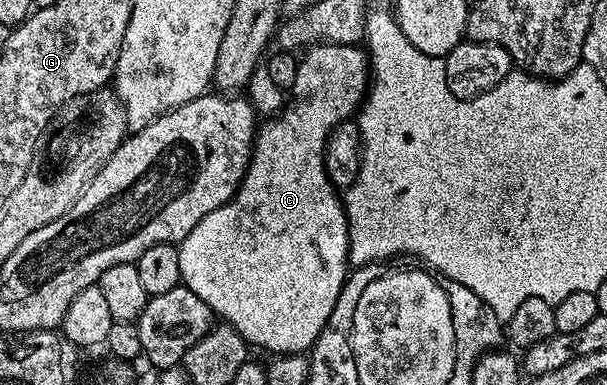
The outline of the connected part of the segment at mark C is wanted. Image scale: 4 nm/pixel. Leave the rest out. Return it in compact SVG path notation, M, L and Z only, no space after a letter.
M320 42L307 47L298 61L298 76L294 76L294 84L290 91L291 97L287 99L286 105L280 110L278 116L269 117L265 121L268 123L265 126L263 123L257 129L252 143L252 159L248 161L244 179L240 182L236 195L226 204L222 204L222 208L210 212L210 216L202 216L202 220L198 220L198 224L194 224L194 228L189 234L178 243L178 268L180 269L181 283L187 286L190 292L194 292L194 296L198 296L198 300L205 302L217 319L233 326L247 340L249 347L261 346L262 349L269 350L269 355L272 356L303 355L305 352L311 351L313 344L321 341L322 334L320 332L328 330L330 312L334 312L334 304L338 304L338 296L350 273L350 263L348 261L348 221L346 220L344 203L337 187L333 186L328 178L324 167L324 149L332 129L340 125L341 122L349 121L359 111L369 85L370 59L359 45L344 46L338 42Z

